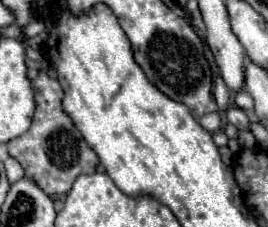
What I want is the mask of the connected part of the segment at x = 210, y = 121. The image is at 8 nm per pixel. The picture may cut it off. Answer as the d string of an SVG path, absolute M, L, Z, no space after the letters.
M208 113L208 115L200 117L198 121L200 121L200 125L202 125L206 131L218 131L218 129L220 129L220 117L218 117L218 113Z

